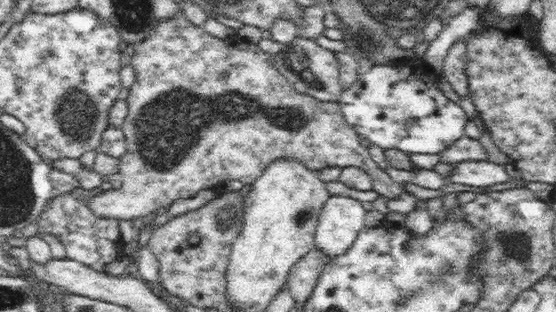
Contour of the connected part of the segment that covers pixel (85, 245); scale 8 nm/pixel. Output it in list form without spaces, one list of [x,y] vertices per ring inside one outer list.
[[[78,186],[69,192],[60,193],[47,203],[45,210],[37,218],[38,235],[52,235],[65,247],[65,258],[91,267],[94,271],[106,269],[114,263],[123,250],[128,247],[120,237],[120,222],[108,216],[99,216],[91,208],[91,199],[98,197],[104,190],[100,186],[84,189]]]

